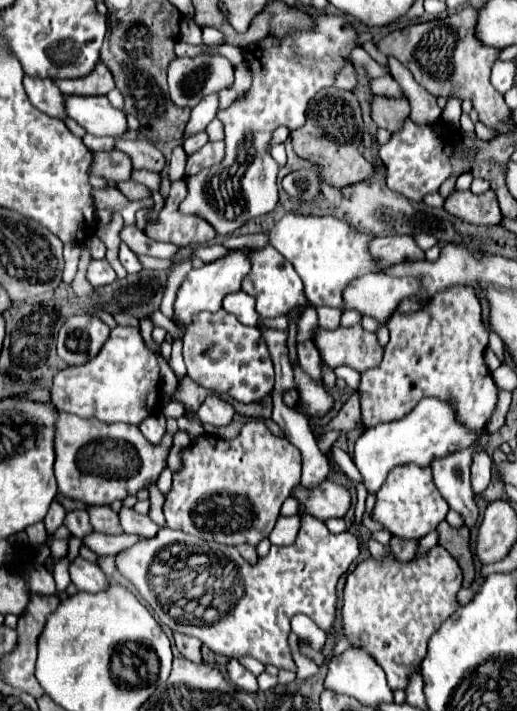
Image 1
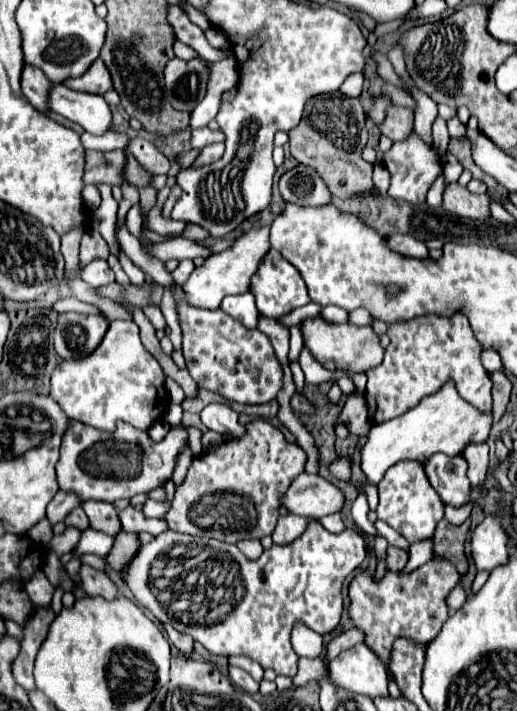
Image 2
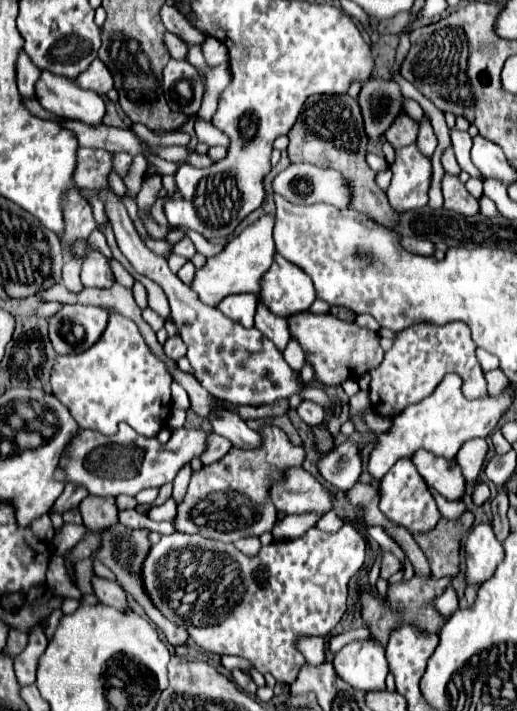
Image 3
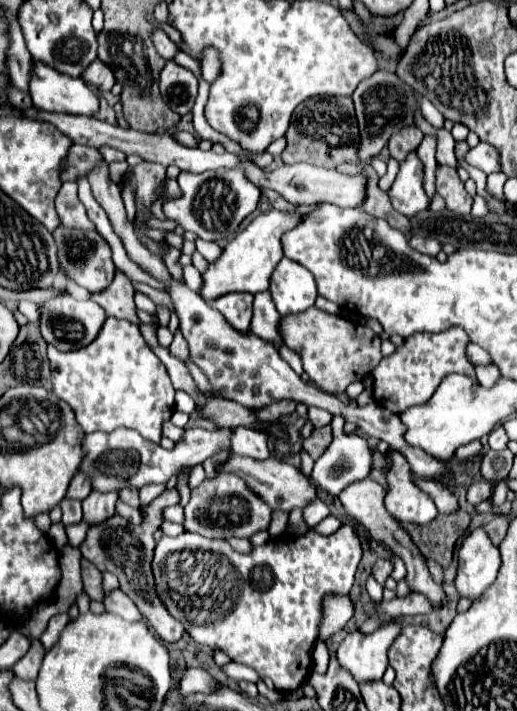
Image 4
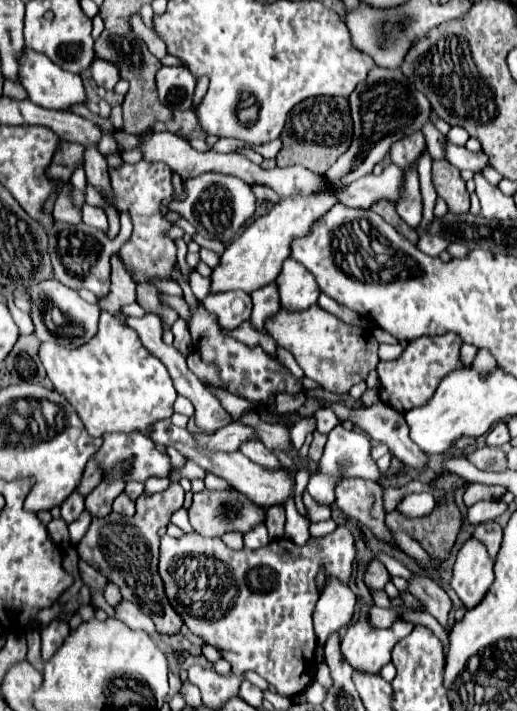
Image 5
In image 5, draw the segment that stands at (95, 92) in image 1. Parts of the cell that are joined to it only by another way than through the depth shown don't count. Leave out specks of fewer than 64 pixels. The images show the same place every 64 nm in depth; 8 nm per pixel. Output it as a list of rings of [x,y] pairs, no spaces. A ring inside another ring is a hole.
[[[96,58],[96,60],[92,62],[90,74],[92,74],[96,86],[102,86],[102,88],[106,88],[106,90],[112,90],[114,84],[120,80],[120,76],[118,76],[118,72],[116,72],[116,66],[114,66],[114,64],[108,64],[106,60],[100,60],[100,58]]]

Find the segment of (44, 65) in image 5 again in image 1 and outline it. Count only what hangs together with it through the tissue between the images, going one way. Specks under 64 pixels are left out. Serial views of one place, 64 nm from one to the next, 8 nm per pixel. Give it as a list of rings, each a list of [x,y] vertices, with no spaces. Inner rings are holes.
[[[66,96],[68,118],[74,118],[92,136],[120,138],[128,132],[126,114],[110,104],[106,96]]]

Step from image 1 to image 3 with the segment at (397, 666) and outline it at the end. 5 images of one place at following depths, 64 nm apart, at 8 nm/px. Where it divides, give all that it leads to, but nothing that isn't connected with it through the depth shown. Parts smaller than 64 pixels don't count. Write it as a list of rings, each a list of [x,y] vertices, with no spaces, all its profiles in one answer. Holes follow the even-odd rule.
[[[432,574],[428,576],[416,576],[410,580],[402,580],[402,582],[394,582],[388,584],[388,594],[384,596],[384,602],[380,602],[376,598],[374,590],[362,590],[360,592],[360,616],[364,620],[364,624],[370,630],[370,638],[380,642],[382,646],[388,646],[390,634],[400,628],[402,624],[414,626],[418,632],[424,634],[438,634],[440,626],[444,624],[444,616],[434,608],[434,598],[438,598],[452,582],[452,576],[444,576],[444,578],[434,578]]]

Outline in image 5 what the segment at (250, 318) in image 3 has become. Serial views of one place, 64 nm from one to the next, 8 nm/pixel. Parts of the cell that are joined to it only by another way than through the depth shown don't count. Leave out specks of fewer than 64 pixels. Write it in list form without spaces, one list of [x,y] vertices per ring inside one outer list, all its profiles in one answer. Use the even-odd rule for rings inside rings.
[[[220,292],[220,294],[208,294],[202,300],[204,308],[208,308],[212,314],[218,316],[220,324],[226,330],[236,330],[242,322],[248,320],[252,312],[252,300],[246,292]]]

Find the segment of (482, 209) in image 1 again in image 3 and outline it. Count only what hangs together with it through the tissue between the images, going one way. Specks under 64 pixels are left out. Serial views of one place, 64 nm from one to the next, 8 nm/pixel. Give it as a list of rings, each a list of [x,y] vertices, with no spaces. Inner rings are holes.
[[[444,176],[442,180],[442,192],[444,192],[444,208],[452,212],[460,212],[462,216],[476,216],[480,214],[480,202],[478,198],[470,196],[464,184],[458,180],[458,176]]]

